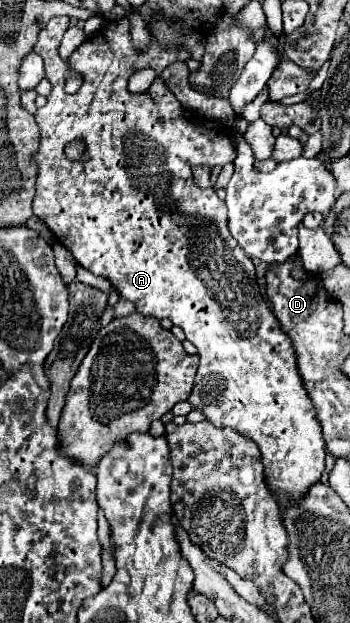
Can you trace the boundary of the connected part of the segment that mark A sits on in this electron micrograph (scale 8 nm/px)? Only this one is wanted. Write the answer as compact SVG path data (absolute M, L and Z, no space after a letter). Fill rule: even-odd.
M53 17L39 33L39 41L35 45L35 53L43 57L45 61L45 77L49 79L49 83L53 85L53 91L51 95L47 97L47 105L37 109L35 113L35 121L41 129L41 137L39 137L39 149L37 153L33 155L33 161L37 165L37 183L35 183L35 199L33 199L33 213L51 229L51 233L55 235L55 239L59 243L63 243L71 253L73 257L77 259L77 263L81 267L85 267L87 271L91 271L93 275L101 275L101 277L107 277L111 281L111 285L117 289L117 293L135 303L137 305L137 311L145 316L152 316L159 320L171 319L174 326L179 326L183 331L185 331L185 337L197 347L197 355L199 355L199 369L197 369L197 377L195 377L195 385L193 385L193 391L189 395L189 403L193 405L193 409L201 411L205 415L205 421L209 421L213 427L231 427L235 431L239 431L243 437L251 439L259 451L261 451L261 463L265 467L265 481L271 489L271 493L277 497L277 503L281 507L287 507L287 505L293 505L295 501L301 501L307 491L319 483L323 471L325 471L325 457L327 457L327 447L325 447L325 439L323 439L323 433L321 433L321 423L317 419L317 411L315 411L315 405L303 385L303 379L301 379L301 373L299 373L299 367L297 367L297 357L295 357L295 349L293 349L293 341L283 333L281 329L281 323L277 321L277 317L273 315L273 311L269 309L269 305L263 301L261 297L261 291L259 291L259 285L257 285L257 277L255 277L255 267L251 263L251 259L243 253L243 249L239 249L239 245L235 245L235 239L231 237L229 229L227 229L227 207L225 207L225 201L219 201L219 197L215 195L215 191L209 187L209 189L201 189L193 183L193 175L191 175L191 169L195 165L209 165L209 167L223 167L225 163L233 161L235 159L235 149L231 145L231 131L229 127L217 123L217 121L207 121L207 119L197 119L197 117L191 117L191 113L187 113L181 103L175 99L175 95L163 85L161 81L161 71L173 63L173 61L187 61L191 55L187 51L165 51L159 47L159 43L155 39L151 39L151 45L145 53L135 53L133 51L133 45L131 45L131 39L129 39L129 21L127 19L121 19L117 23L111 23L107 27L103 27L101 31L97 31L93 37L89 37L71 57L69 61L63 61L59 57L59 43L61 43L61 37L65 33L65 29L69 27L69 17ZM139 69L153 69L157 73L157 77L153 79L151 87L147 93L131 93L127 89L127 83L131 79L131 75ZM67 71L79 71L81 77L83 77L83 85L77 93L69 95L65 91L65 75ZM159 117L163 117L165 121L159 123ZM75 137L81 137L85 139L87 143L87 153L79 159L79 161L69 161L63 153L63 147L73 141Z

